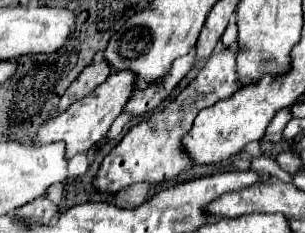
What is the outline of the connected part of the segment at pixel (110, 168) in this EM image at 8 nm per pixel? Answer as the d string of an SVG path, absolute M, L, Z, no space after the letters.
M222 50L220 54L214 54L206 66L198 72L196 80L186 86L174 100L174 106L166 106L162 110L152 112L146 120L142 120L138 126L134 126L116 148L104 158L98 176L94 180L94 186L100 192L118 192L126 186L138 184L138 182L148 182L148 184L160 184L166 180L172 180L178 176L182 170L190 168L190 158L182 152L180 148L180 138L190 132L192 122L196 114L206 108L216 104L218 100L230 98L240 86L236 84L236 52L232 50Z

